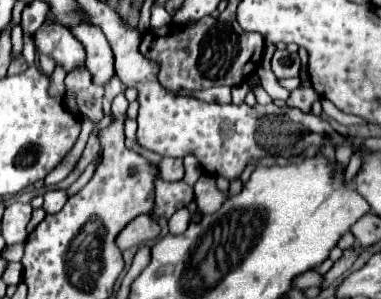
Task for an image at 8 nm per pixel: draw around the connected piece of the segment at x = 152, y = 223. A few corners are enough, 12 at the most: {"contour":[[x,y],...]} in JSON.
{"contour":[[144,214],[132,220],[118,236],[118,248],[128,250],[154,242],[158,222]]}

